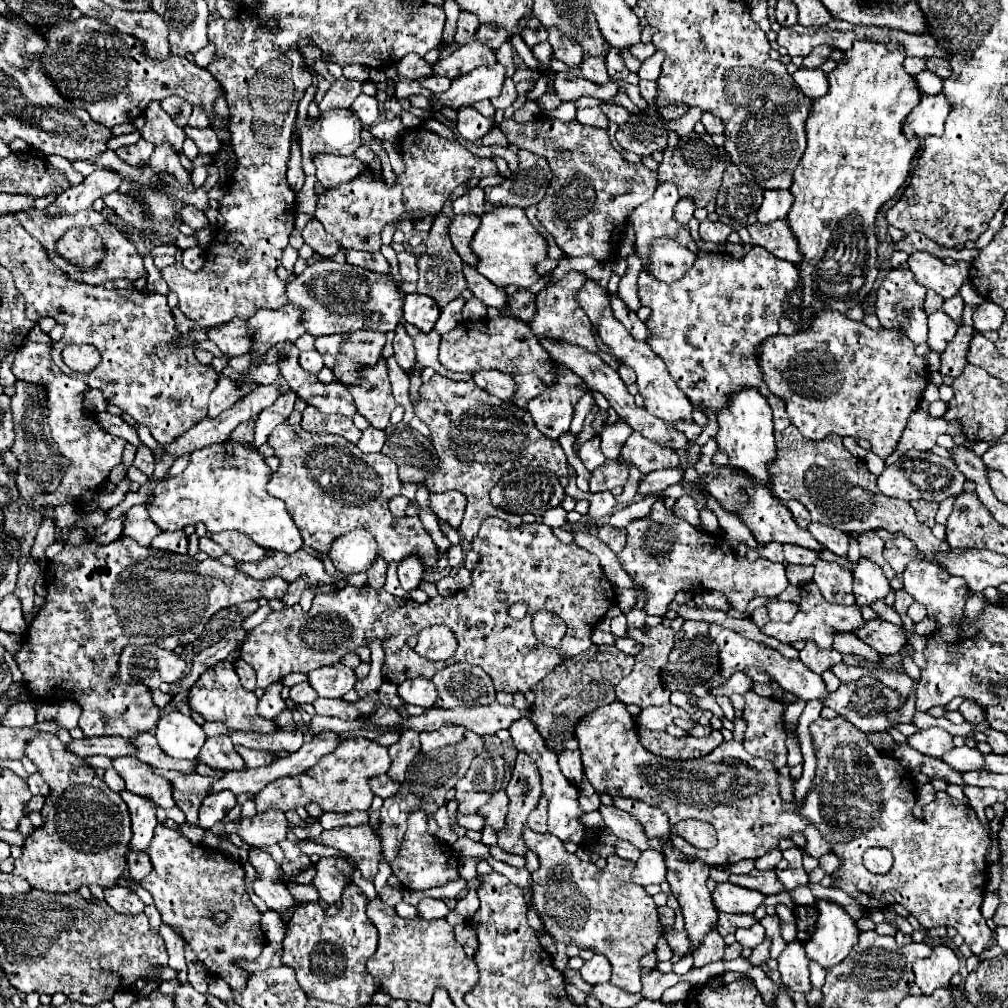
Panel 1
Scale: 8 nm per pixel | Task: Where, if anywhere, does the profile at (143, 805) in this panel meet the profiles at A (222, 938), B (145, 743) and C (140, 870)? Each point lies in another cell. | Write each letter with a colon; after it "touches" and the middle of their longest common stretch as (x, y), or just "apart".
A: touches (152, 837)
B: apart
C: touches (138, 849)

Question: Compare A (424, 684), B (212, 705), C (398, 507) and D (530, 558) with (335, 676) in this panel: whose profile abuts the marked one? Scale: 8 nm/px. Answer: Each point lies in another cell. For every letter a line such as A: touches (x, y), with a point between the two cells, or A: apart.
A: apart
B: apart
C: apart
D: touches (323, 666)

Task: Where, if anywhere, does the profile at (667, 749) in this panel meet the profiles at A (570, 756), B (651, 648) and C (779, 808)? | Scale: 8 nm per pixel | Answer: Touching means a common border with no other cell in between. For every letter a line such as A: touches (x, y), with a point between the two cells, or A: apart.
A: apart
B: apart
C: touches (674, 759)

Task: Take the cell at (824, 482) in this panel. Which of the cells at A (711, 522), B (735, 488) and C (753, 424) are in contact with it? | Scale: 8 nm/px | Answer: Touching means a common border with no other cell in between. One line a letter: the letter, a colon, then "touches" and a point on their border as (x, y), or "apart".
A: apart
B: touches (775, 496)
C: touches (771, 460)

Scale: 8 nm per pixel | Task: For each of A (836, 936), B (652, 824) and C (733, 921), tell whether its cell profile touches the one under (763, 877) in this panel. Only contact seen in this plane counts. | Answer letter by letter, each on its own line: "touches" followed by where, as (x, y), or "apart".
A: apart
B: apart
C: apart

